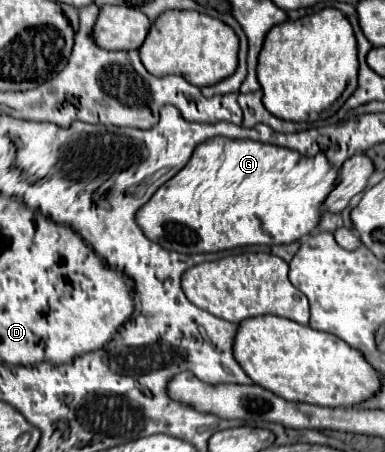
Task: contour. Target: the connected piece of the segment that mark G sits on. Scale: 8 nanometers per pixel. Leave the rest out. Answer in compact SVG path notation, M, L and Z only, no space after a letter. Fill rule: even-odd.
M214 137L200 143L188 165L180 169L176 177L160 185L150 201L138 209L136 225L140 225L150 241L176 253L218 253L244 245L292 243L318 227L322 201L334 189L336 177L338 171L332 169L322 153L316 157L304 157L286 147L274 147L250 139Z

